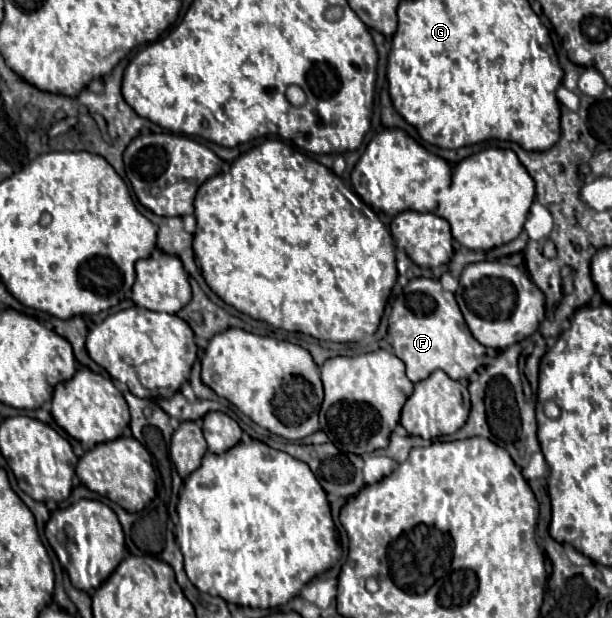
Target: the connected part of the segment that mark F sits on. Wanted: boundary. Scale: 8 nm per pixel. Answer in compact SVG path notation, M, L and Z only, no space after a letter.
M424 277L412 279L404 287L402 295L396 297L390 313L388 343L392 345L396 357L404 361L406 375L412 383L426 379L436 369L442 369L450 379L466 379L476 371L486 353L486 347L470 333L454 293L446 291L440 281Z

